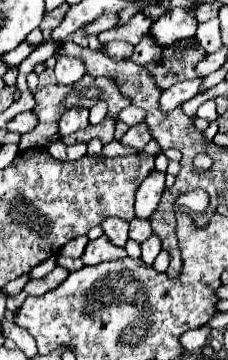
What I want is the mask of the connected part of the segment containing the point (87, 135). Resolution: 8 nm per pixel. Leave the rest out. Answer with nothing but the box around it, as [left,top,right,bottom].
[62,117,116,145]

